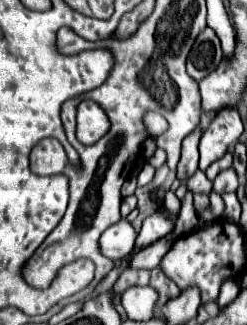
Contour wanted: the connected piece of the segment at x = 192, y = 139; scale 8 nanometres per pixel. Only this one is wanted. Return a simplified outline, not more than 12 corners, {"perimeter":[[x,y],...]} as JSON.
{"perimeter":[[197,127],[183,139],[177,179],[197,171],[199,139],[203,129]]}

